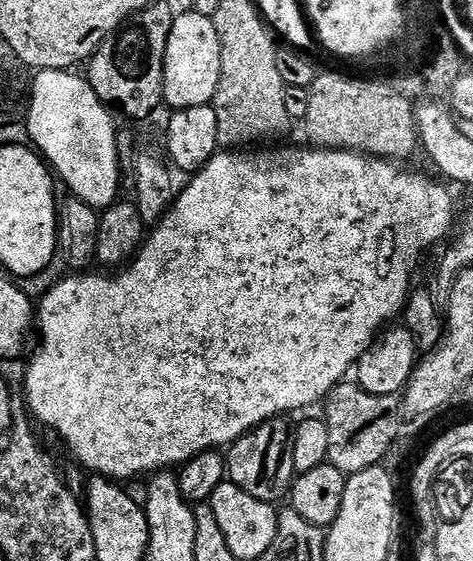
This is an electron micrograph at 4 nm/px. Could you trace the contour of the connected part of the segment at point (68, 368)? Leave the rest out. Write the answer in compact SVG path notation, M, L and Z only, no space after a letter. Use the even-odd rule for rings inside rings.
M287 146L284 150L267 150L271 148L255 148L250 152L216 152L196 174L190 175L187 187L180 189L175 195L174 202L167 208L166 214L150 227L149 233L143 239L143 245L139 253L126 263L118 272L99 272L103 274L91 274L92 272L75 272L72 278L63 278L40 302L37 302L37 334L39 330L39 347L27 366L27 375L23 378L23 390L28 411L36 423L39 422L49 429L55 430L55 434L67 445L67 450L95 476L102 476L112 480L124 480L123 478L139 478L150 476L156 472L166 471L168 468L179 468L184 463L193 460L197 455L207 451L218 451L226 448L238 440L242 434L248 434L255 427L271 418L290 415L290 410L303 410L314 402L322 403L332 389L344 381L352 373L353 367L364 350L375 342L377 335L388 325L391 317L398 315L407 304L407 295L413 289L411 277L419 266L419 257L430 246L438 242L446 243L449 235L456 229L457 214L455 218L455 198L446 190L442 181L434 182L415 170L406 170L406 165L390 158L376 158L366 154L357 154L354 150L325 150L322 148L306 148L298 150L295 146Z

